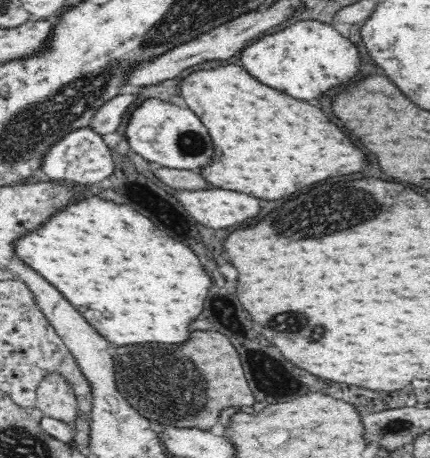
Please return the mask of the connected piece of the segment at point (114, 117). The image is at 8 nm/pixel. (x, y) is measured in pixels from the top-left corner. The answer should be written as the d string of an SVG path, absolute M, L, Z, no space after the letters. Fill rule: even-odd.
M123 94L107 100L92 117L88 126L94 132L103 136L111 136L116 133L118 126L122 124L122 118L128 116L132 106L136 104L136 94Z

